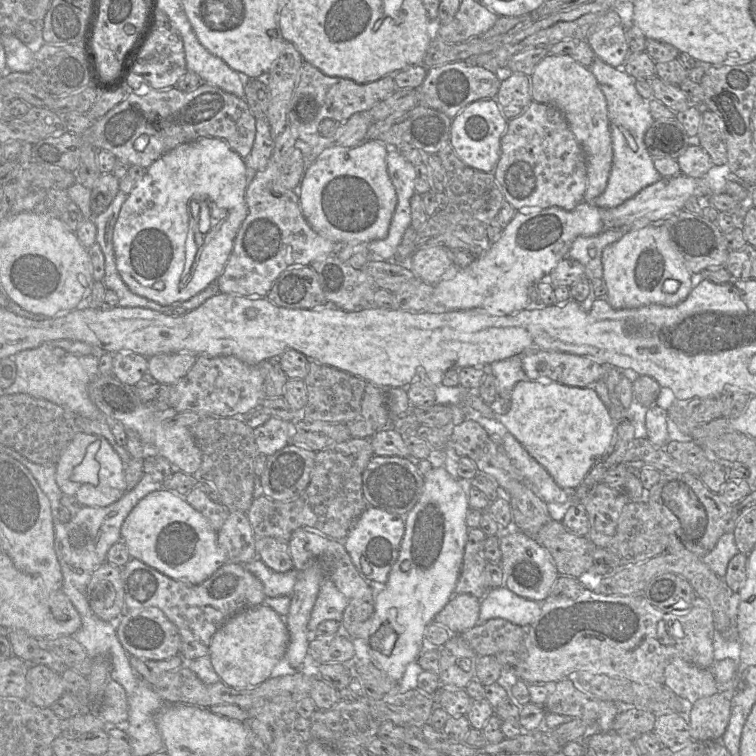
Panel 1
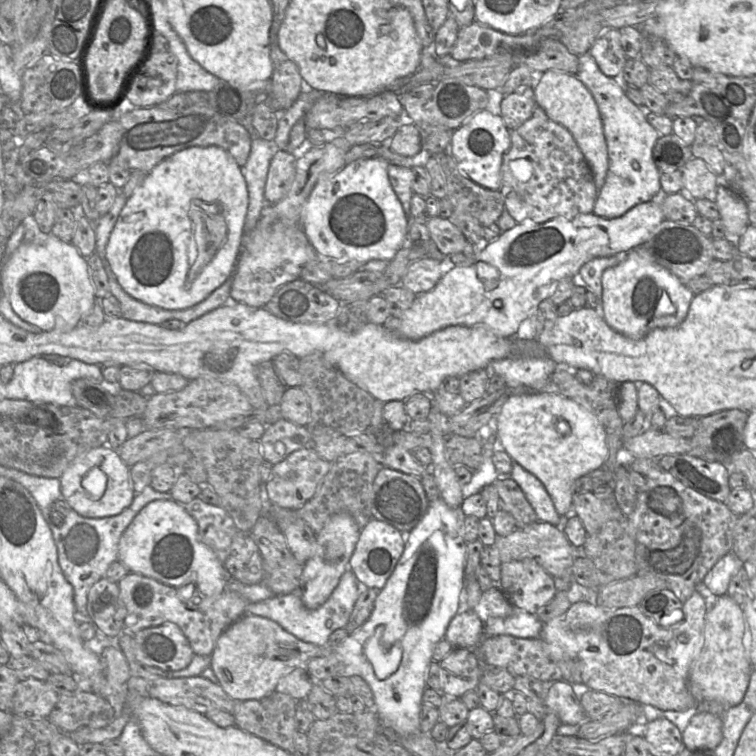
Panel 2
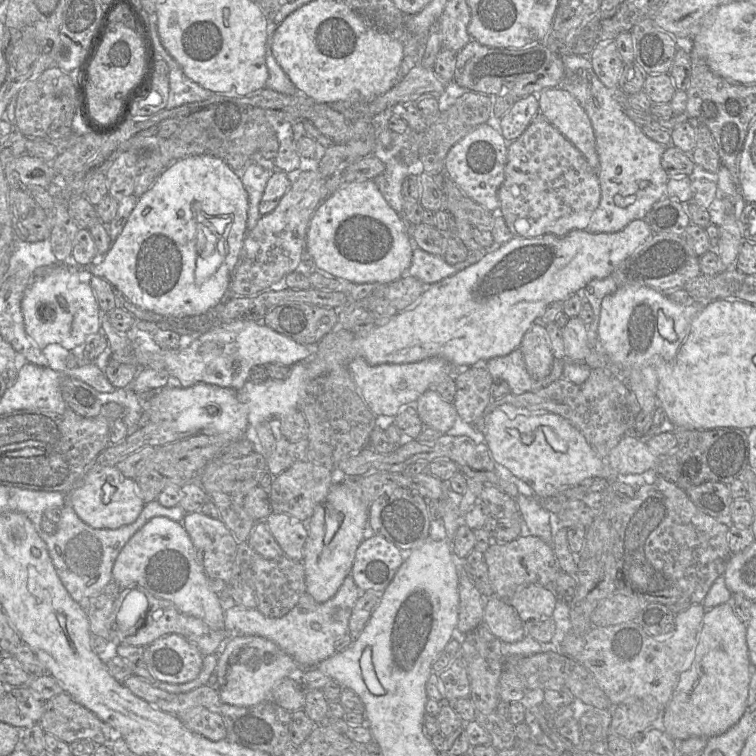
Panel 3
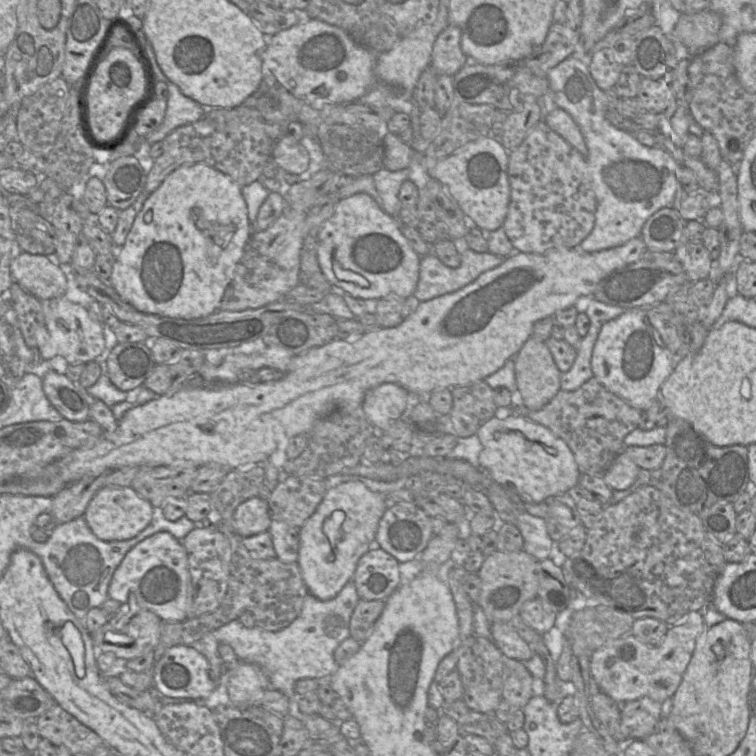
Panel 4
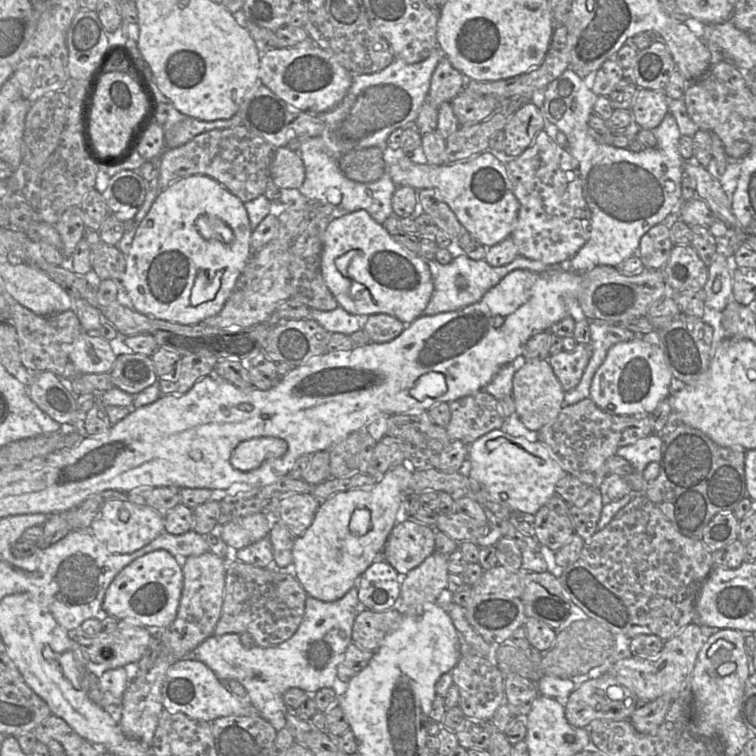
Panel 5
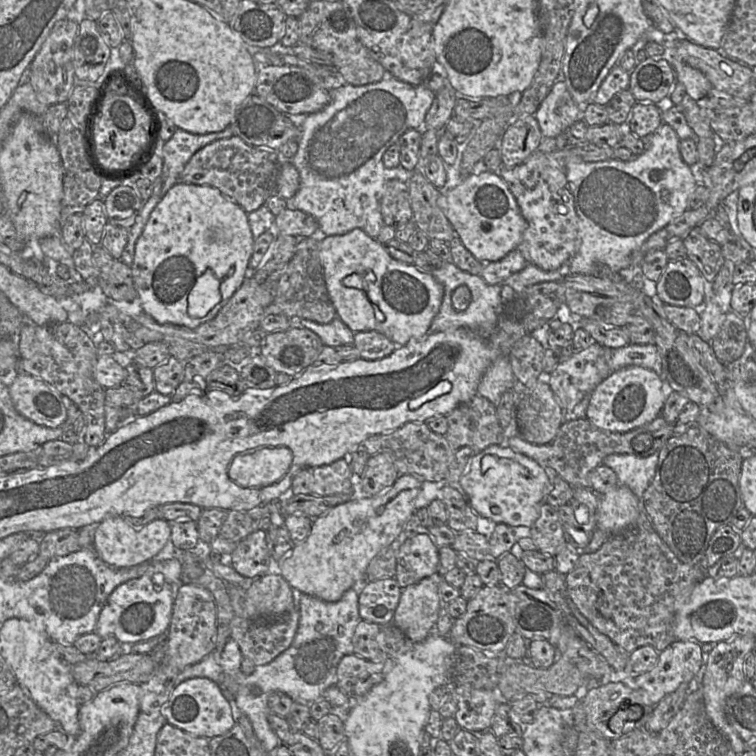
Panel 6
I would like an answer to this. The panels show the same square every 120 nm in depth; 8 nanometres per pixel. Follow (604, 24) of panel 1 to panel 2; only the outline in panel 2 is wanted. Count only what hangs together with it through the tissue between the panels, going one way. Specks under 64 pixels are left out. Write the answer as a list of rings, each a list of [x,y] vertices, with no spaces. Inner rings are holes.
[[[605,30],[594,42],[588,52],[599,69],[608,77],[616,79],[623,72],[628,60],[620,42],[620,30]]]

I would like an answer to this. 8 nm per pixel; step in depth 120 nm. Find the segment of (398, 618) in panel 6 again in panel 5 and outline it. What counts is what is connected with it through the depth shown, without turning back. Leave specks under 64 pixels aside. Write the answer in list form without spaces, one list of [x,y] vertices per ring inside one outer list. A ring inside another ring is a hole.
[[[436,551],[419,566],[401,577],[400,595],[396,608],[403,615],[415,615],[426,603],[435,603],[447,587],[448,556]]]

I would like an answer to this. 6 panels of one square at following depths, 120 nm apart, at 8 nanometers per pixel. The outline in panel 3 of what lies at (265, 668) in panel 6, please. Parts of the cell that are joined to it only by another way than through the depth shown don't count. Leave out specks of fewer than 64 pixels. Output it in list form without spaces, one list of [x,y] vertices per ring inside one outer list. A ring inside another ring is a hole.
[[[350,574],[344,579],[337,593],[328,601],[317,603],[305,593],[291,611],[279,618],[266,617],[257,608],[246,608],[234,604],[225,610],[225,629],[228,637],[255,635],[266,638],[290,655],[301,668],[314,667],[332,656],[336,652],[335,641],[348,633],[349,619],[360,593],[360,589]]]

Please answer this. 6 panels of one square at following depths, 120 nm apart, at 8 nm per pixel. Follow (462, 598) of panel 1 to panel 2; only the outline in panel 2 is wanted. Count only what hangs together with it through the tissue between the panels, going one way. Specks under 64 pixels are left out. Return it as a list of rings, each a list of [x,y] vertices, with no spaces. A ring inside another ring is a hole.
[[[472,609],[457,613],[445,633],[452,648],[477,648],[483,637],[483,622],[478,612]]]

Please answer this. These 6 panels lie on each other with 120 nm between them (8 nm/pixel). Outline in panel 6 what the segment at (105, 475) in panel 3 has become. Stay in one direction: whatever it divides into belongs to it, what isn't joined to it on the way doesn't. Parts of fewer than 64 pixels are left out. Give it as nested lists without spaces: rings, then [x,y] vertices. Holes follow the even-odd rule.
[[[110,516],[98,523],[94,530],[94,551],[106,564],[114,567],[131,567],[154,558],[171,540],[170,523],[155,519],[142,526],[129,524],[125,517]]]

